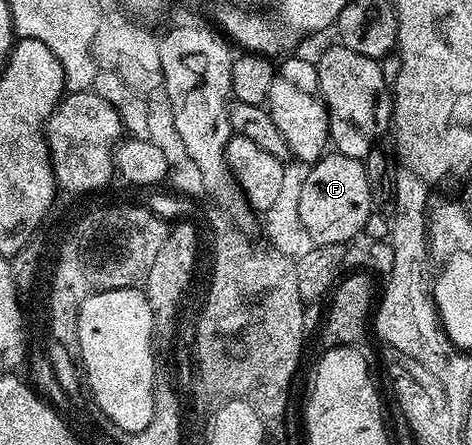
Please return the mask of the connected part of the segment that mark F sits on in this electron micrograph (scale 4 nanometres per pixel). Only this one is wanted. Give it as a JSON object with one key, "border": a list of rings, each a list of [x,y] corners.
{"border":[[[332,151],[330,154],[324,154],[320,160],[316,160],[306,171],[307,177],[298,203],[301,223],[305,226],[306,233],[315,246],[350,245],[350,240],[362,233],[365,222],[373,211],[366,163]]]}

